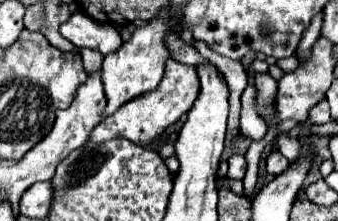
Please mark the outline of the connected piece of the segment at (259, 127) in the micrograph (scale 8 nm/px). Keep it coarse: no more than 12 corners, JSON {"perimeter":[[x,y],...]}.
{"perimeter":[[255,87],[241,95],[241,129],[253,141],[267,135],[267,123],[257,117]]}

